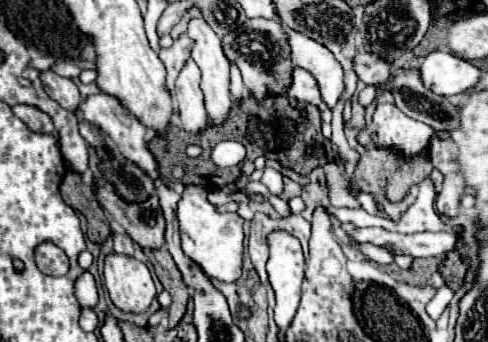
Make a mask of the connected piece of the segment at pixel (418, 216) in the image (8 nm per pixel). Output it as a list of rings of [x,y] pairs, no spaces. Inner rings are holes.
[[[426,179],[424,183],[418,185],[418,195],[416,201],[406,215],[402,215],[400,221],[390,221],[386,217],[376,217],[376,215],[366,215],[364,211],[356,211],[356,215],[350,211],[344,211],[342,221],[350,221],[360,227],[368,225],[380,225],[388,231],[398,231],[398,233],[416,233],[416,231],[452,231],[452,233],[462,233],[464,229],[460,225],[450,225],[446,223],[438,213],[434,213],[434,203],[437,191],[432,181]],[[368,221],[368,223],[366,223]]]

